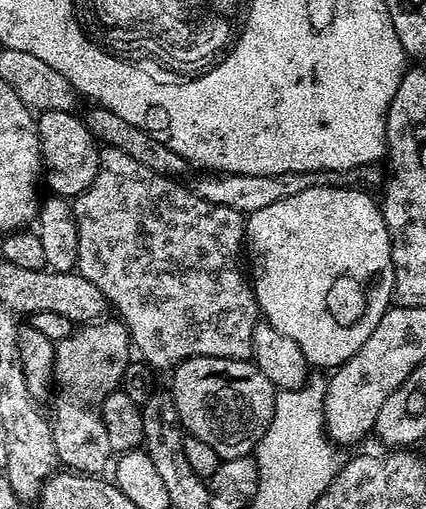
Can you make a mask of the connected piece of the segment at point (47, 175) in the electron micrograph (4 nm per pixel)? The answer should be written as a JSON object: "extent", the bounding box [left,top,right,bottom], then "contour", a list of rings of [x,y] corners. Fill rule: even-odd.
{"extent":[37,111,99,198],"contour":[[[73,111],[43,112],[37,117],[38,137],[44,161],[44,184],[55,196],[77,198],[86,192],[98,173],[99,145],[94,135],[86,129],[86,121]]]}

